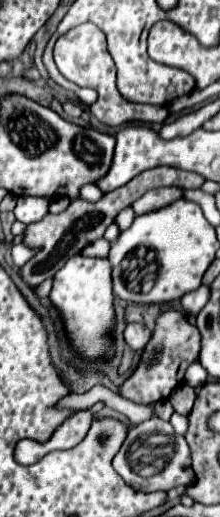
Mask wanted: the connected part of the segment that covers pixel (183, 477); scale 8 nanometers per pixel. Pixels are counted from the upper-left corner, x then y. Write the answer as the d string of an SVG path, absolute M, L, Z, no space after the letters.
M157 416L129 430L127 440L123 442L121 450L113 458L113 468L131 488L143 490L143 492L171 490L171 488L189 486L195 482L189 444L185 442L183 436L173 432L169 422L159 420Z

